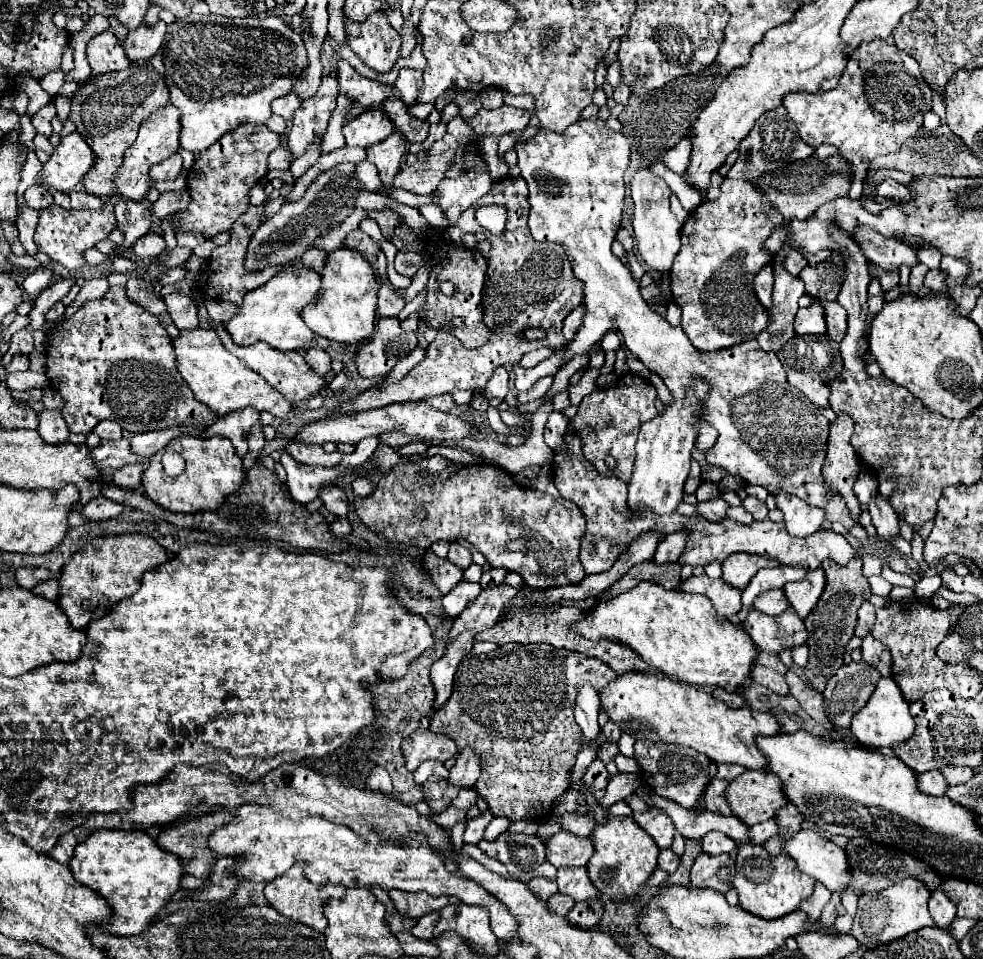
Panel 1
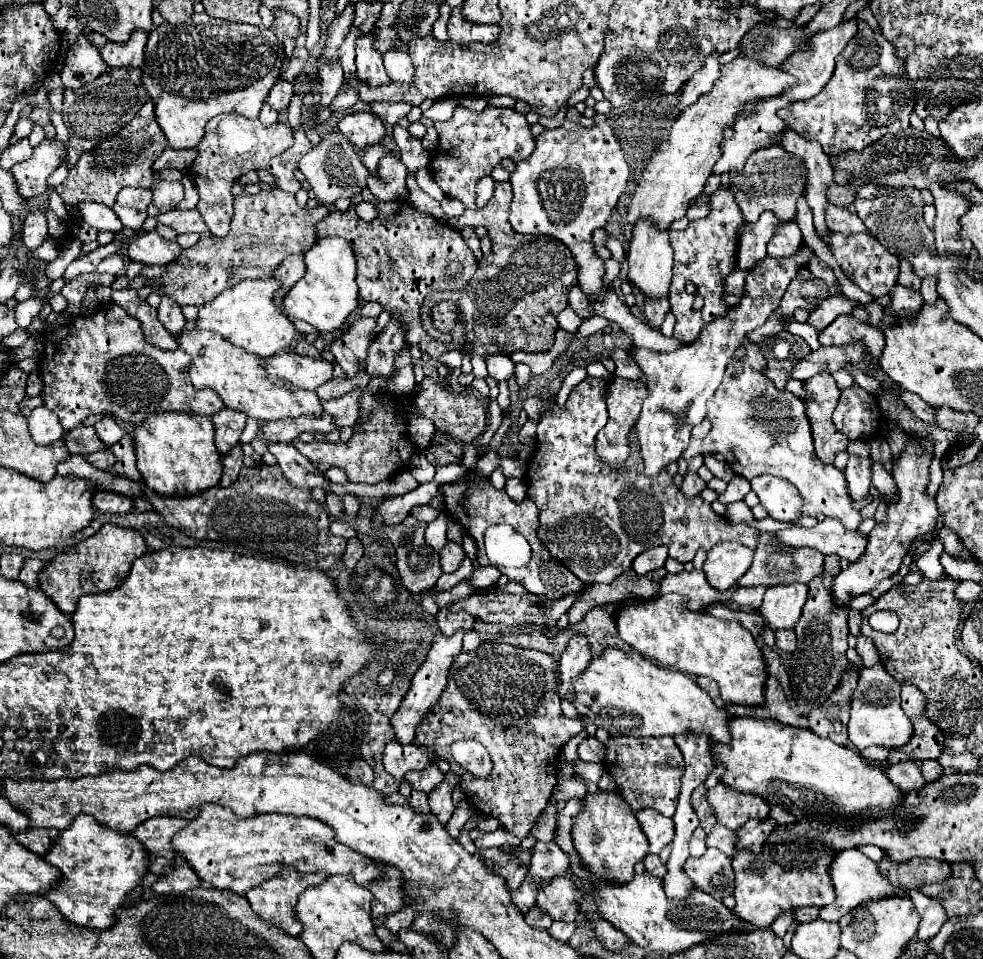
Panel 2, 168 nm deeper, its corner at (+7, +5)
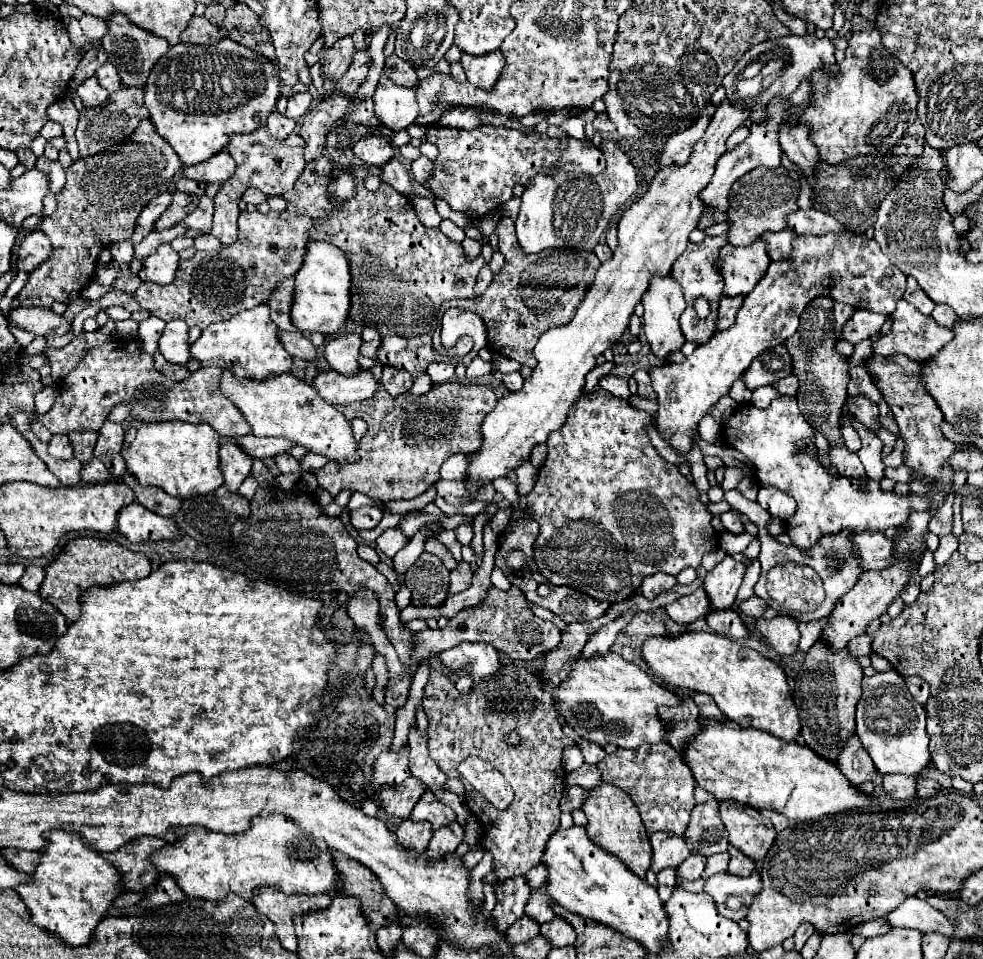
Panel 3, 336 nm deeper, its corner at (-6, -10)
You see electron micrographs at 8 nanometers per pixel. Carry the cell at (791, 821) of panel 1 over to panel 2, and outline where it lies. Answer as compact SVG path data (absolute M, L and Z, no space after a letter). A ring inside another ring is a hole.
M772 818L764 822L748 820L742 828L736 830L736 850L750 850L754 856L758 856L758 852L762 852L762 846L768 834L774 830L774 826L776 822Z

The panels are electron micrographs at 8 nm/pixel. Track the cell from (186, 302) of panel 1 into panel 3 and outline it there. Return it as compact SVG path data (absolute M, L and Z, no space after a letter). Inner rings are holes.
M175 319L167 323L159 339L159 351L167 357L167 361L181 363L181 365L189 361L191 343L187 341L187 331L189 331L189 325L183 319Z

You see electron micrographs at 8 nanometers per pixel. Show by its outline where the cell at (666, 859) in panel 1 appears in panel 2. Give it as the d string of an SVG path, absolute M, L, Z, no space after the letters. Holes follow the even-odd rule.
M648 854L648 856L644 858L644 866L646 866L646 870L648 870L652 876L656 876L656 878L662 878L662 876L666 874L666 866L660 862L660 858L658 858L656 854Z

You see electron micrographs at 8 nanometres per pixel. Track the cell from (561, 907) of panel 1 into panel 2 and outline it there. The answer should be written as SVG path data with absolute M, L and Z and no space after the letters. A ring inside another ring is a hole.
M534 906L528 914L526 914L526 922L532 928L550 928L550 916L546 916L544 912L538 912L538 906Z

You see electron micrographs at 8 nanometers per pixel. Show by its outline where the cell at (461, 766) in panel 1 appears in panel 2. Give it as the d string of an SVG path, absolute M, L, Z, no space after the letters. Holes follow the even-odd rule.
M452 772L446 774L444 782L434 788L434 792L430 792L428 796L428 804L430 804L430 812L434 812L434 816L438 816L438 820L442 820L442 824L446 824L454 812L454 804L452 804L452 790L454 786L460 784L460 778Z

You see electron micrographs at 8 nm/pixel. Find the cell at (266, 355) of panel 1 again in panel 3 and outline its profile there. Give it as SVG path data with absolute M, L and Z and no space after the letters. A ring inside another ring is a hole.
M319 371L313 379L313 389L329 405L349 405L353 401L367 399L377 389L377 379L369 371L359 375L341 375L339 371Z

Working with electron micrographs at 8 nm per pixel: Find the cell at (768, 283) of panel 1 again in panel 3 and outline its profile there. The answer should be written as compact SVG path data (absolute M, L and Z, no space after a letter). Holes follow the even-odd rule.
M743 295L725 297L723 303L719 303L719 323L717 323L719 331L729 329L735 323L735 315L741 309L741 305L743 305Z

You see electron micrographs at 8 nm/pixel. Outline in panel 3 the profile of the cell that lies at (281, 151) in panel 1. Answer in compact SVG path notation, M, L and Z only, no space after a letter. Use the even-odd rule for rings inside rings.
M321 155L319 159L307 163L293 191L283 193L283 199L293 211L323 219L323 225L311 233L313 241L327 241L345 251L353 269L351 321L361 325L373 325L381 333L381 347L377 355L383 363L405 367L407 371L411 371L413 379L425 373L431 363L443 361L453 365L469 365L477 357L479 349L487 345L487 329L479 315L469 310L450 308L442 317L441 340L445 347L453 347L463 335L469 335L473 339L473 349L465 357L447 357L435 353L431 347L431 337L441 303L453 297L469 295L467 289L455 291L453 283L465 279L467 287L475 285L477 273L486 262L483 257L467 261L461 243L455 243L445 237L439 227L425 227L419 221L411 201L403 193L395 191L389 183L381 181L381 187L375 193L367 191L361 181L369 173L381 175L381 169L355 167L355 199L341 201L343 211L337 211L327 195L331 161L329 157ZM323 209L331 209L333 215L321 217Z

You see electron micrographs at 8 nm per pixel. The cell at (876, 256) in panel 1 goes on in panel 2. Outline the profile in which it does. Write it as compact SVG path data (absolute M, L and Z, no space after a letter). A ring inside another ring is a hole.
M828 204L824 216L826 216L826 226L830 228L830 232L842 232L842 234L866 232L862 220L856 214L850 214L846 208L838 208L838 206Z

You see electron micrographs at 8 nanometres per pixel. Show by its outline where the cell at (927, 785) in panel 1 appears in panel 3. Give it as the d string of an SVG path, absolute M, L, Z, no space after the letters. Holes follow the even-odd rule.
M885 775L883 787L893 799L913 799L917 795L917 779L907 775Z

